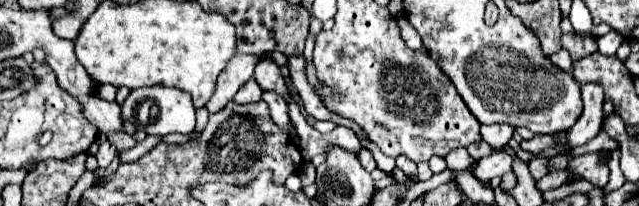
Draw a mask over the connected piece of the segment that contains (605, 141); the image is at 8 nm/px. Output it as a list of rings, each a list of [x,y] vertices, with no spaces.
[[[601,129],[599,134],[585,145],[571,150],[572,155],[582,155],[587,152],[596,152],[600,150],[612,151],[619,146],[618,142],[613,140],[605,131]]]

